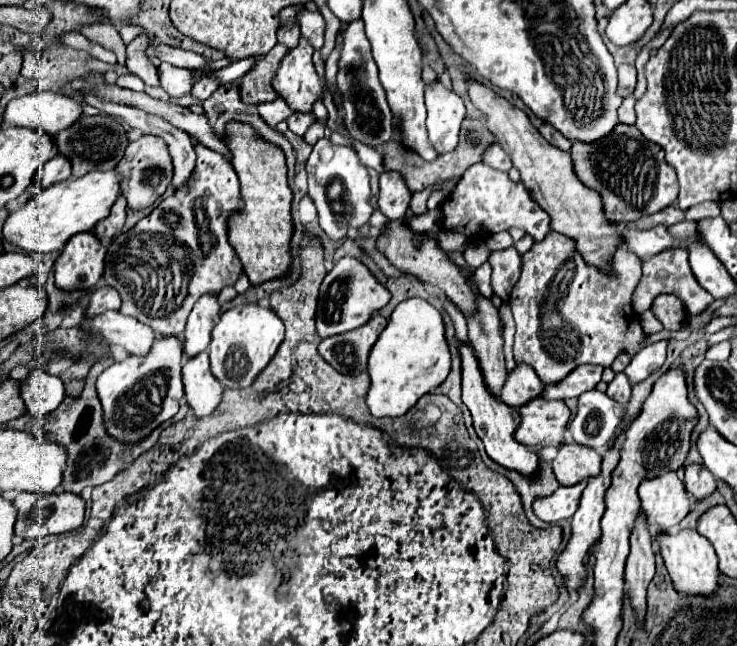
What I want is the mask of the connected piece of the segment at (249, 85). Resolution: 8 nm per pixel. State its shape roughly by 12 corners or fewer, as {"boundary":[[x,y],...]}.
{"boundary":[[277,43],[239,81],[245,103],[277,99],[271,85],[289,49]]}

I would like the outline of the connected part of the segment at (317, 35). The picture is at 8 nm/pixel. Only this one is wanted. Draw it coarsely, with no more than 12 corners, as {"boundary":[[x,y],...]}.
{"boundary":[[321,13],[301,15],[301,35],[321,49],[325,43],[325,19]]}

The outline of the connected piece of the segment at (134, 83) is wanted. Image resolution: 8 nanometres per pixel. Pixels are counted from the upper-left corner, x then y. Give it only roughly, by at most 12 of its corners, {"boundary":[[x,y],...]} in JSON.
{"boundary":[[131,74],[119,76],[116,84],[134,91],[144,91],[145,84]]}

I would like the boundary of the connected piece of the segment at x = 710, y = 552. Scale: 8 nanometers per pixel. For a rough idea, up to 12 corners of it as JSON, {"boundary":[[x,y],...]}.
{"boundary":[[695,529],[661,533],[679,593],[715,593],[713,545]]}

